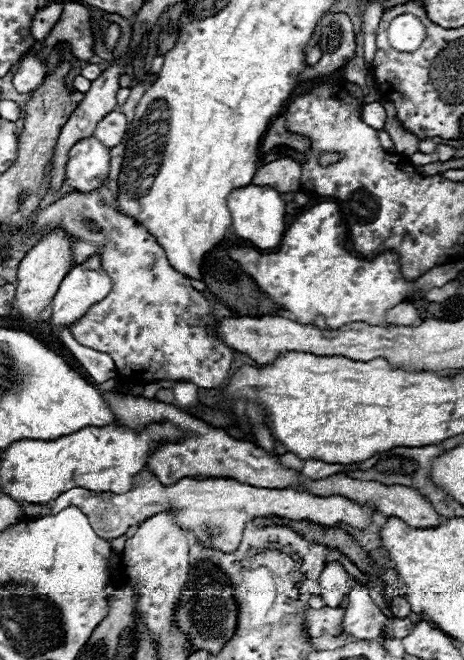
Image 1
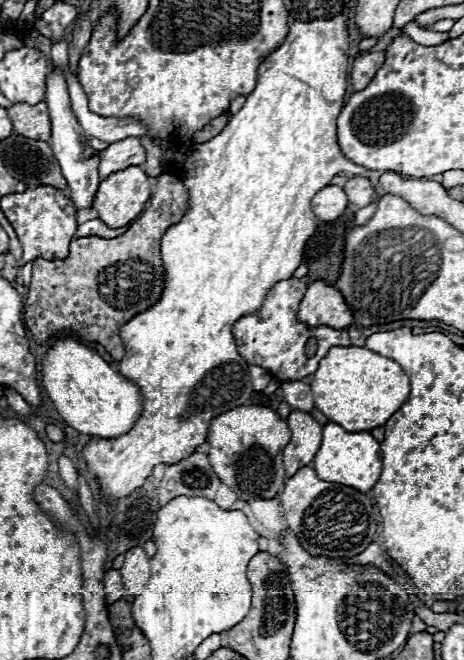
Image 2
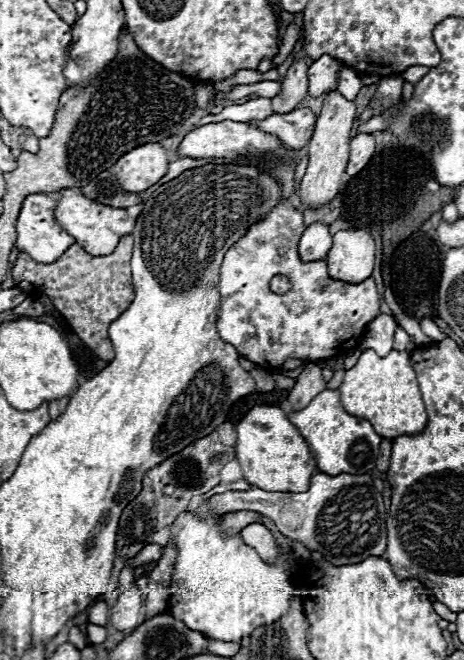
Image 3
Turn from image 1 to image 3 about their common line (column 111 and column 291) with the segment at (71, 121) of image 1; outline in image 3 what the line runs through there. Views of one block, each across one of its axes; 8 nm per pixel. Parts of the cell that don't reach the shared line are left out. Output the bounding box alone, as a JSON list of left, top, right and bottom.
[272,58,308,112]

